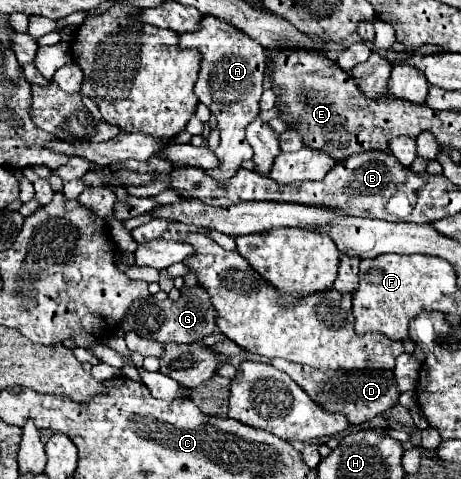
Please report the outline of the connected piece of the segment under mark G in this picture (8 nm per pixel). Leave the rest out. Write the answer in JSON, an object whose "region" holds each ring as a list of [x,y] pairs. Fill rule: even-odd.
{"region":[[[194,285],[194,287],[184,287],[180,299],[172,301],[156,301],[154,307],[148,301],[136,301],[124,321],[120,323],[122,331],[136,331],[142,337],[154,339],[158,343],[194,343],[194,341],[202,341],[204,337],[208,337],[210,333],[218,331],[216,325],[216,309],[210,301],[210,295],[206,293],[206,289],[202,289],[202,285]],[[142,311],[142,313],[140,313]]]}

